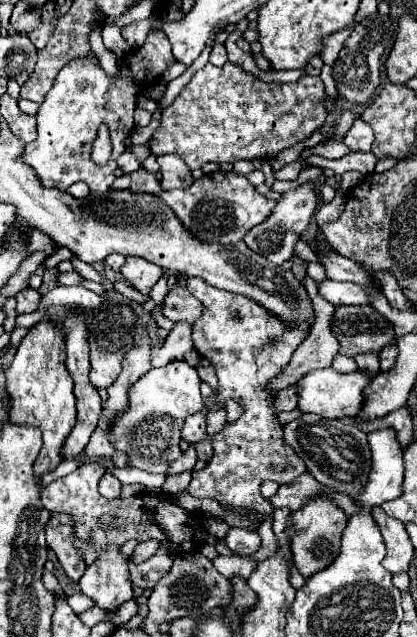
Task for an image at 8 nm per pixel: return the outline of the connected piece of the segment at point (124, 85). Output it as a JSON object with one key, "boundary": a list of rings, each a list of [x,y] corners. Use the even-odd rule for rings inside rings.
{"boundary":[[[151,30],[145,44],[139,48],[139,50],[133,50],[129,52],[123,60],[121,60],[121,68],[119,68],[119,74],[117,76],[107,76],[105,70],[101,68],[99,60],[97,58],[75,58],[71,62],[67,62],[67,66],[63,66],[53,82],[53,88],[47,92],[43,104],[39,106],[39,112],[37,112],[37,140],[33,140],[31,144],[25,146],[25,154],[23,154],[23,160],[35,168],[37,176],[41,178],[41,184],[45,188],[59,188],[59,190],[67,190],[73,182],[79,182],[83,180],[93,192],[99,192],[103,194],[115,180],[115,170],[119,168],[117,166],[117,158],[125,152],[125,138],[131,134],[133,130],[133,110],[135,110],[135,102],[137,102],[137,96],[151,84],[157,82],[157,78],[163,76],[163,72],[175,62],[173,54],[171,54],[171,42],[169,38],[163,34],[163,30]],[[105,124],[109,130],[111,130],[111,142],[113,142],[113,154],[111,154],[111,160],[105,164],[105,166],[97,166],[93,160],[91,160],[91,146],[97,138],[97,130],[99,126]]]}

